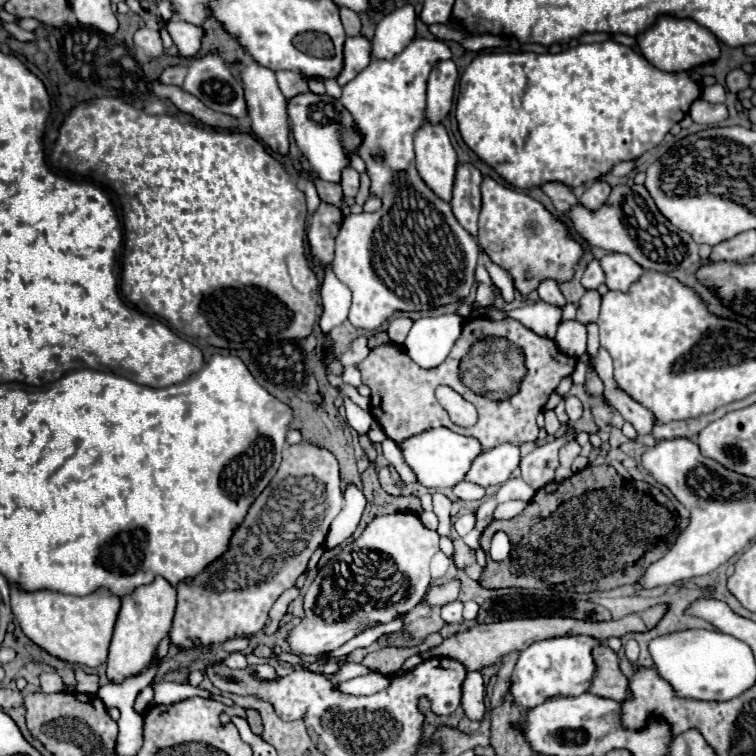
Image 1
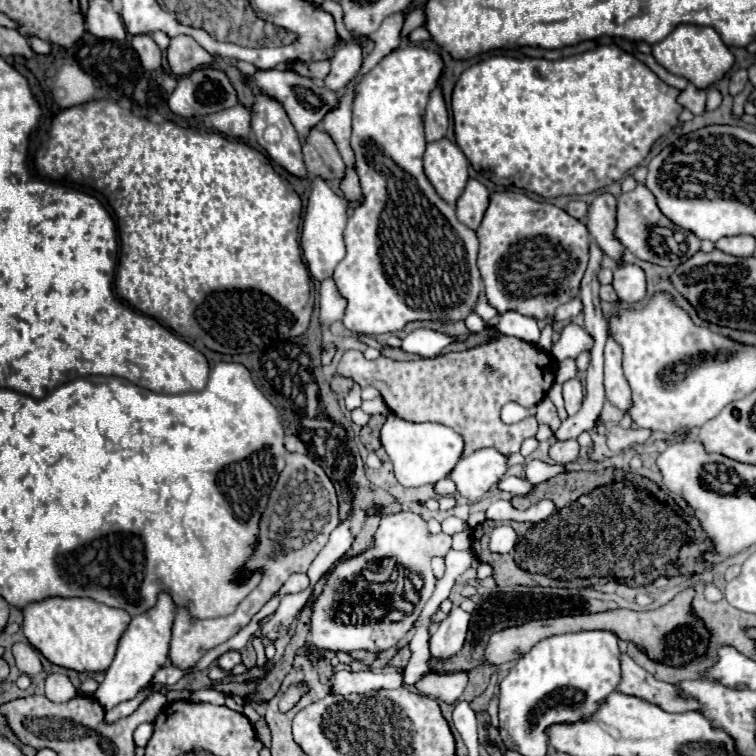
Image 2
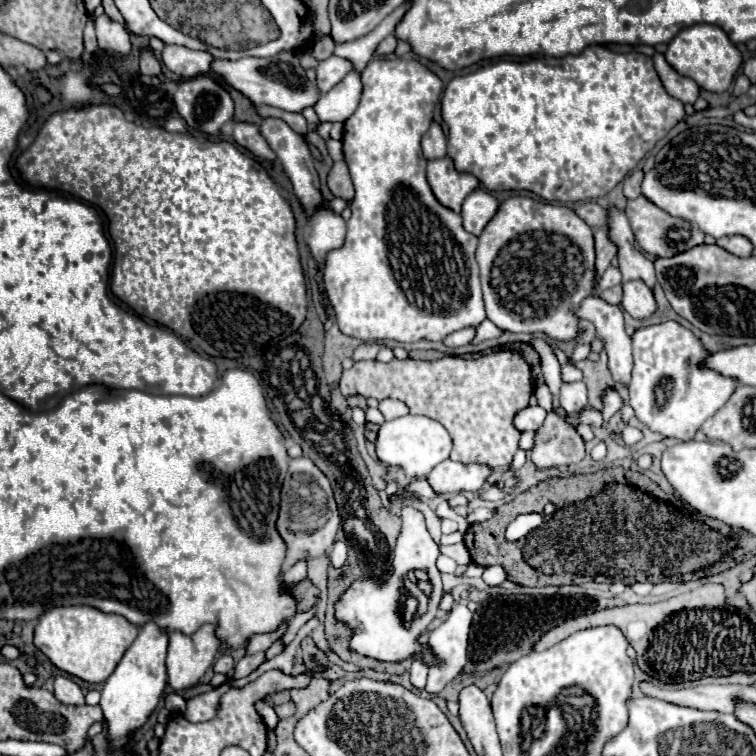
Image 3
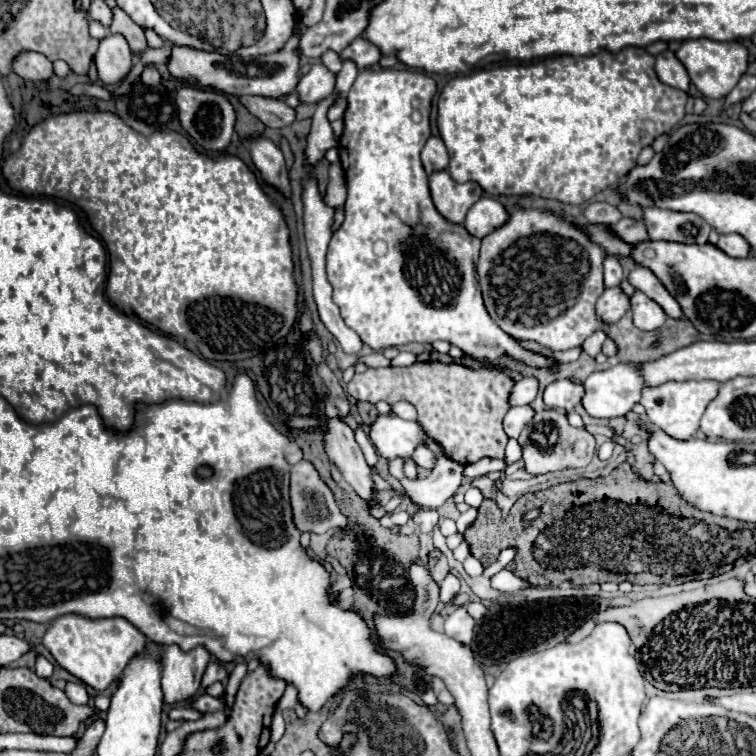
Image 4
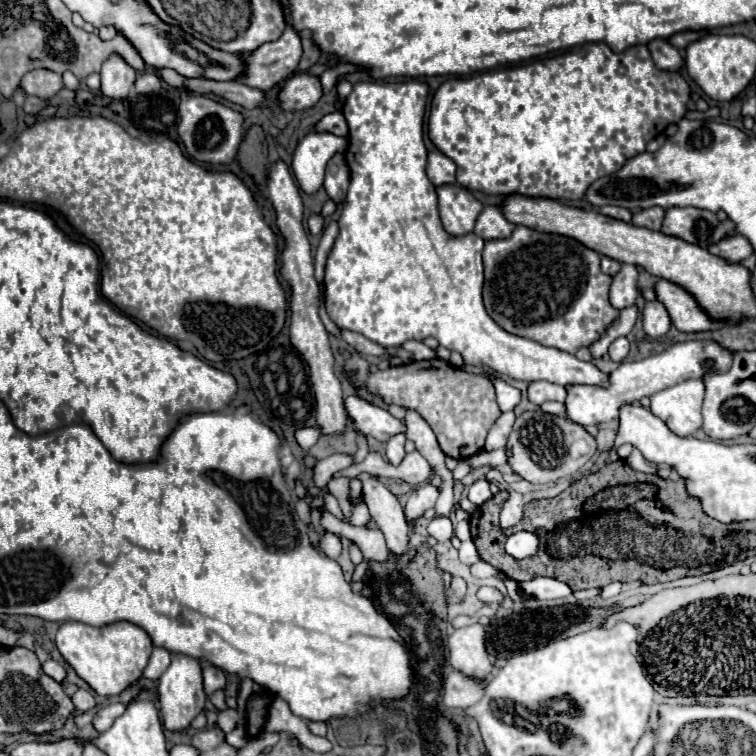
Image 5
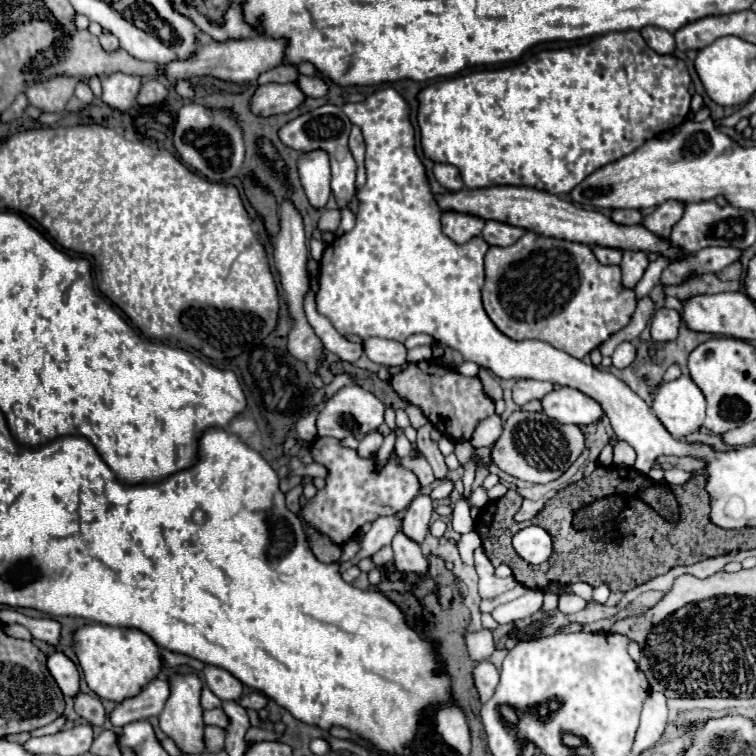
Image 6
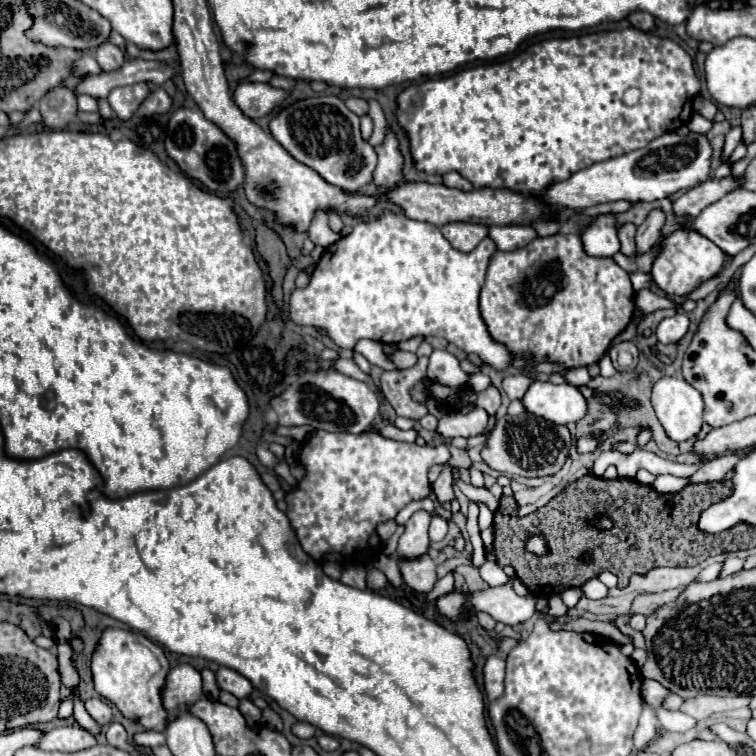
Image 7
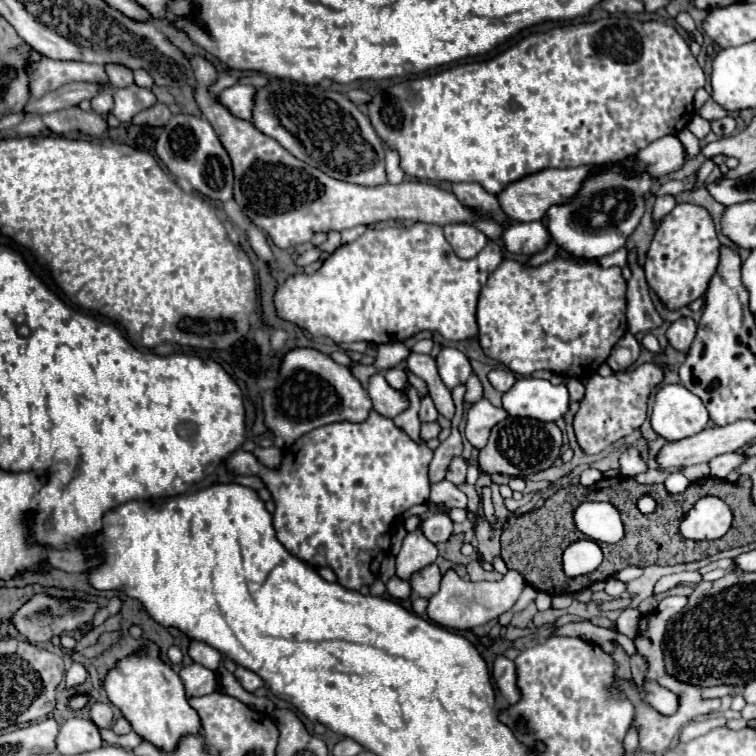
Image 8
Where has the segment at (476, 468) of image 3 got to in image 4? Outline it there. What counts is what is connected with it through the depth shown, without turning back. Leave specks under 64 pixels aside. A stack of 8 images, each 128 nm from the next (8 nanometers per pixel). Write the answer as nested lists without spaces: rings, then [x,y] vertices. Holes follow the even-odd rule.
[[[440,456],[432,476],[424,480],[410,480],[408,476],[404,476],[404,458],[388,460],[388,468],[390,474],[400,480],[402,488],[416,506],[438,508],[458,490],[464,466],[456,464],[454,460],[448,460],[448,456]]]

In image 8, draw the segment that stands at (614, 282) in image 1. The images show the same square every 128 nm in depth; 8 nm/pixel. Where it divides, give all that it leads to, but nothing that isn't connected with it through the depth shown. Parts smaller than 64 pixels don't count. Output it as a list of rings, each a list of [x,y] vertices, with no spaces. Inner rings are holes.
[[[680,318],[674,324],[670,324],[666,336],[668,336],[668,342],[676,350],[686,354],[690,350],[690,346],[692,346],[694,336],[696,336],[696,322],[692,318]]]

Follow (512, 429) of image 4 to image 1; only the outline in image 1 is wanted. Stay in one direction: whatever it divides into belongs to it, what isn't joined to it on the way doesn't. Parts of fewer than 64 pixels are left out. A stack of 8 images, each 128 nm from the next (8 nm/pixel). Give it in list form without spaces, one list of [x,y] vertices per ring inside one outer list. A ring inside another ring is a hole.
[[[544,410],[544,420],[546,420],[544,430],[546,430],[548,434],[552,434],[552,436],[554,436],[554,434],[560,430],[560,422],[558,422],[558,418],[556,418],[554,410]]]

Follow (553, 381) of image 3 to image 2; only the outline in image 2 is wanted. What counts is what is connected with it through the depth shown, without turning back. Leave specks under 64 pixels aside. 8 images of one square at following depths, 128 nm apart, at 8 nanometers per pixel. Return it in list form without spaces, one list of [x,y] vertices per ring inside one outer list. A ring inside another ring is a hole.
[[[516,312],[502,314],[500,324],[496,328],[506,336],[516,336],[516,338],[520,338],[524,342],[532,342],[532,344],[538,342],[538,338],[540,338],[540,328],[538,328],[536,320],[516,314]]]

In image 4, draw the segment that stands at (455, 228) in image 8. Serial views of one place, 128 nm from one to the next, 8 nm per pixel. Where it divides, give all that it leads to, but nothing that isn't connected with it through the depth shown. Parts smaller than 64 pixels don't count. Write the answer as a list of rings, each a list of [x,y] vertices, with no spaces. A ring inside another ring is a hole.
[[[434,172],[430,176],[430,192],[436,210],[452,224],[462,224],[472,204],[482,198],[482,188],[478,184],[458,184],[448,172]]]

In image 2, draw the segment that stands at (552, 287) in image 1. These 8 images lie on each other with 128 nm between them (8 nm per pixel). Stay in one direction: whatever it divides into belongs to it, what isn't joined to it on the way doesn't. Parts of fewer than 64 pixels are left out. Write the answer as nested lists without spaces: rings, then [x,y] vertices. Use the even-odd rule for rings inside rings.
[[[580,298],[570,300],[568,304],[564,304],[564,308],[558,308],[558,310],[556,310],[556,316],[554,316],[548,324],[552,324],[555,321],[570,320],[570,318],[582,314],[582,310],[584,310],[584,304],[582,304]],[[548,325],[548,327],[545,327],[541,330],[541,336],[539,341],[537,342],[536,346],[548,354],[551,353],[551,347],[552,347],[552,336],[553,336],[553,328],[552,325]]]

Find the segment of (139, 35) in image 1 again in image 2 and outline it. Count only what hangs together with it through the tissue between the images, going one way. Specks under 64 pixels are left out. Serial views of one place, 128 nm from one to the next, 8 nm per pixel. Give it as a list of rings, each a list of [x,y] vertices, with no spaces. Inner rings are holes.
[[[134,36],[132,40],[132,48],[138,52],[140,64],[146,72],[154,72],[160,68],[160,48],[156,46],[156,42],[152,40],[152,36]]]

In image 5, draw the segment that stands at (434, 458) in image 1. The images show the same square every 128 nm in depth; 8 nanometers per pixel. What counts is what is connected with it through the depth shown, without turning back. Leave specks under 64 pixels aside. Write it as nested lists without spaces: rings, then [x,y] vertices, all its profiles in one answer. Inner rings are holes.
[[[352,394],[344,400],[346,416],[350,428],[362,432],[364,436],[374,436],[380,442],[386,442],[390,436],[398,432],[406,432],[404,424],[396,420],[388,410],[374,406],[372,402]]]

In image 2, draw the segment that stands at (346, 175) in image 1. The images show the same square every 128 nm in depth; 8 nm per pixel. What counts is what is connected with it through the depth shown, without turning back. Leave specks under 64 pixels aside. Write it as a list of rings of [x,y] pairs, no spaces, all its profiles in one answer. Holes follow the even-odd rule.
[[[310,130],[304,142],[304,162],[310,176],[340,180],[344,176],[342,156],[332,138],[320,130]]]

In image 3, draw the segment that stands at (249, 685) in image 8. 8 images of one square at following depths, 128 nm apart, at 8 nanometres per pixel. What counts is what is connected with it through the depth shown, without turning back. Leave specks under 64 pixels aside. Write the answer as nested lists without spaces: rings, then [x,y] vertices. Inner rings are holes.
[[[224,654],[224,656],[220,656],[220,658],[214,662],[214,672],[220,672],[220,674],[230,676],[232,670],[234,670],[234,660],[232,660],[230,654]]]

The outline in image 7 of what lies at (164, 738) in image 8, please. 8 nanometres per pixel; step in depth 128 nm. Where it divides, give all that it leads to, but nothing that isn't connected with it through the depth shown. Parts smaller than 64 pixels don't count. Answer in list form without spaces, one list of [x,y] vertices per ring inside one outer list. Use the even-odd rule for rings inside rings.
[[[108,628],[98,642],[98,648],[92,656],[92,674],[94,674],[94,688],[100,696],[116,704],[122,716],[140,722],[146,730],[164,732],[170,720],[170,712],[162,704],[162,692],[166,686],[168,676],[168,660],[164,650],[146,638],[140,632]]]

